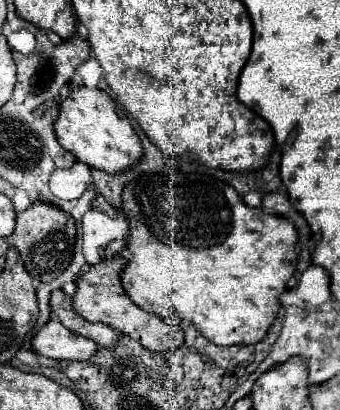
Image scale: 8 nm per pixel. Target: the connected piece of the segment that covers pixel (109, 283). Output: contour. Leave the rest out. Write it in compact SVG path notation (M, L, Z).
M111 257L111 259L101 259L97 265L89 265L85 271L81 271L77 279L77 291L71 297L75 313L81 315L83 319L105 323L115 331L133 337L143 347L153 351L173 351L181 347L183 345L181 327L171 325L153 313L147 313L127 297L127 293L121 287L121 271L125 265L127 265L127 259Z

